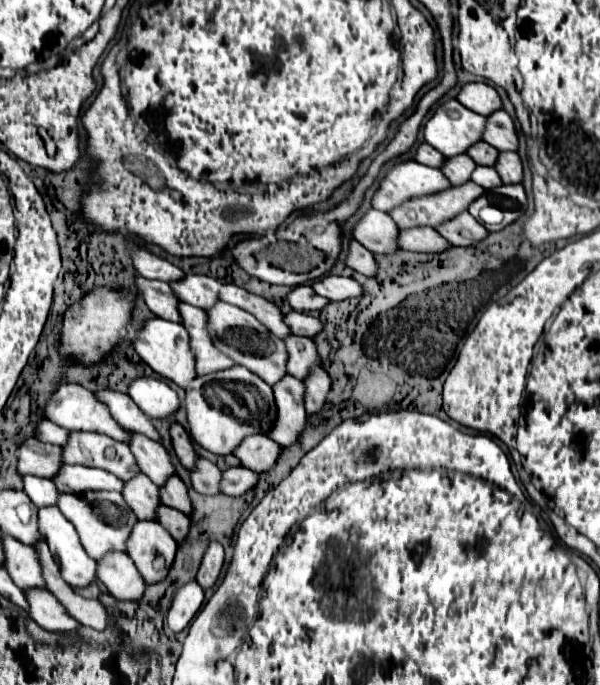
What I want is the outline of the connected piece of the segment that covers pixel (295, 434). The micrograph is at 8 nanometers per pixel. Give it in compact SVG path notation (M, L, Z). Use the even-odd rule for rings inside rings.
M284 376L284 380L274 386L278 418L268 436L284 448L288 448L288 444L296 444L296 440L304 434L308 422L308 414L304 410L304 392L304 382L296 380L294 376Z

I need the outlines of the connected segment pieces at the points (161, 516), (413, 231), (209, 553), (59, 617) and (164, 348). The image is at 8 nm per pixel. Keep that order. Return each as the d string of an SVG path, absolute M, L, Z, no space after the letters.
M160 506L158 508L158 522L174 536L176 542L180 542L180 540L184 540L184 536L188 536L190 520L180 510L174 510L170 506Z
M422 226L422 228L408 228L408 230L400 230L400 248L402 250L414 250L414 252L446 252L448 248L452 248L452 244L448 240L444 240L444 236L440 236L434 228Z
M212 542L204 554L204 560L202 560L202 566L198 570L198 576L196 576L196 582L208 590L216 584L220 572L222 572L222 566L224 566L224 548L222 544L218 542Z
M26 590L30 602L30 618L50 632L76 632L80 622L68 616L66 608L58 604L48 590Z
M152 318L148 324L142 328L142 332L136 334L134 338L134 348L138 356L160 376L176 382L180 388L188 388L188 384L196 378L196 366L194 366L194 356L192 356L192 346L190 346L190 336L182 324L168 322L162 318Z

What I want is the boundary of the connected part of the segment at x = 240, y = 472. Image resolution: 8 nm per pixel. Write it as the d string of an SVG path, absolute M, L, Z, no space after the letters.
M238 466L238 468L224 470L220 486L222 486L222 492L228 496L242 496L248 490L254 490L258 480L260 480L260 474L244 468L244 466Z

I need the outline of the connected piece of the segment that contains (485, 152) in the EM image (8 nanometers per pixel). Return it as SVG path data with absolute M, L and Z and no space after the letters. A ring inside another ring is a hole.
M478 142L478 144L474 144L470 150L468 150L468 156L476 162L476 164L480 164L480 166L492 166L492 164L496 164L496 156L498 156L500 152L496 150L496 148L492 148L490 144L486 144L486 142Z

